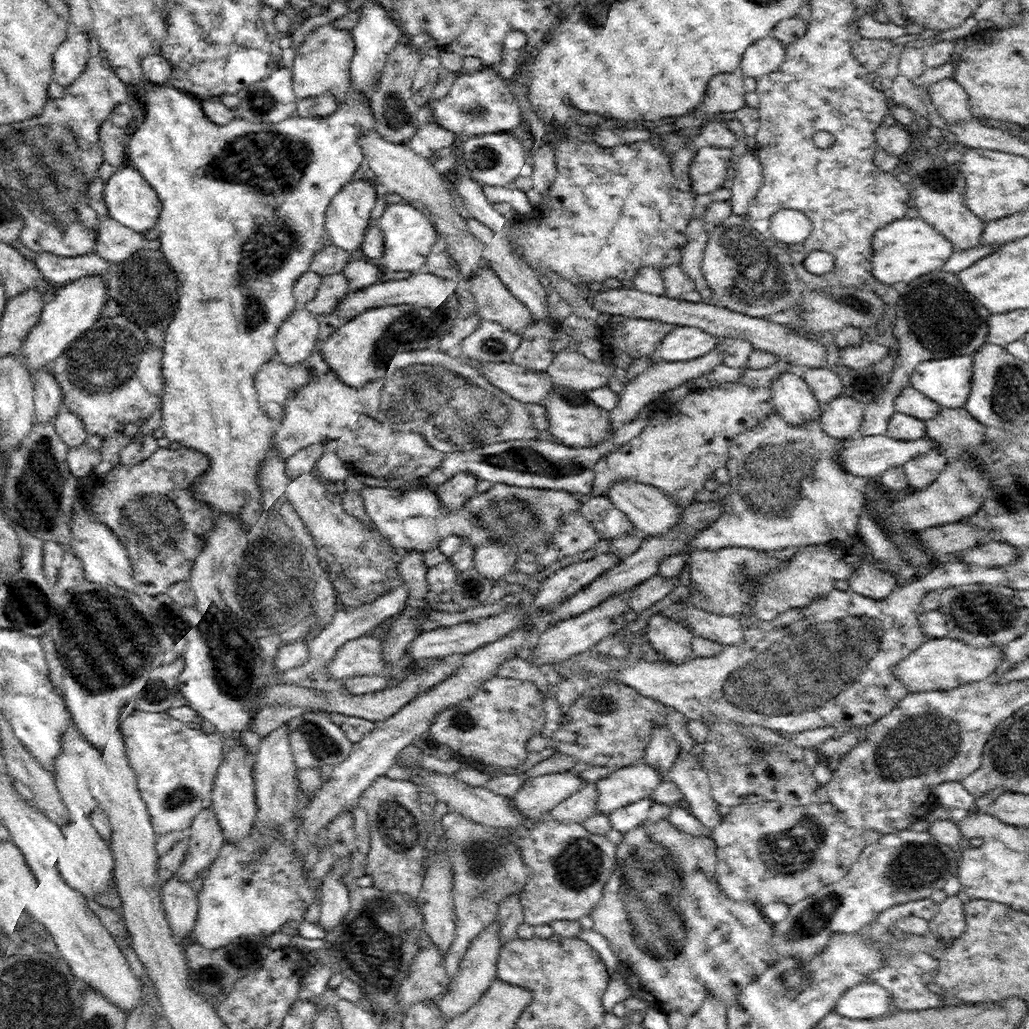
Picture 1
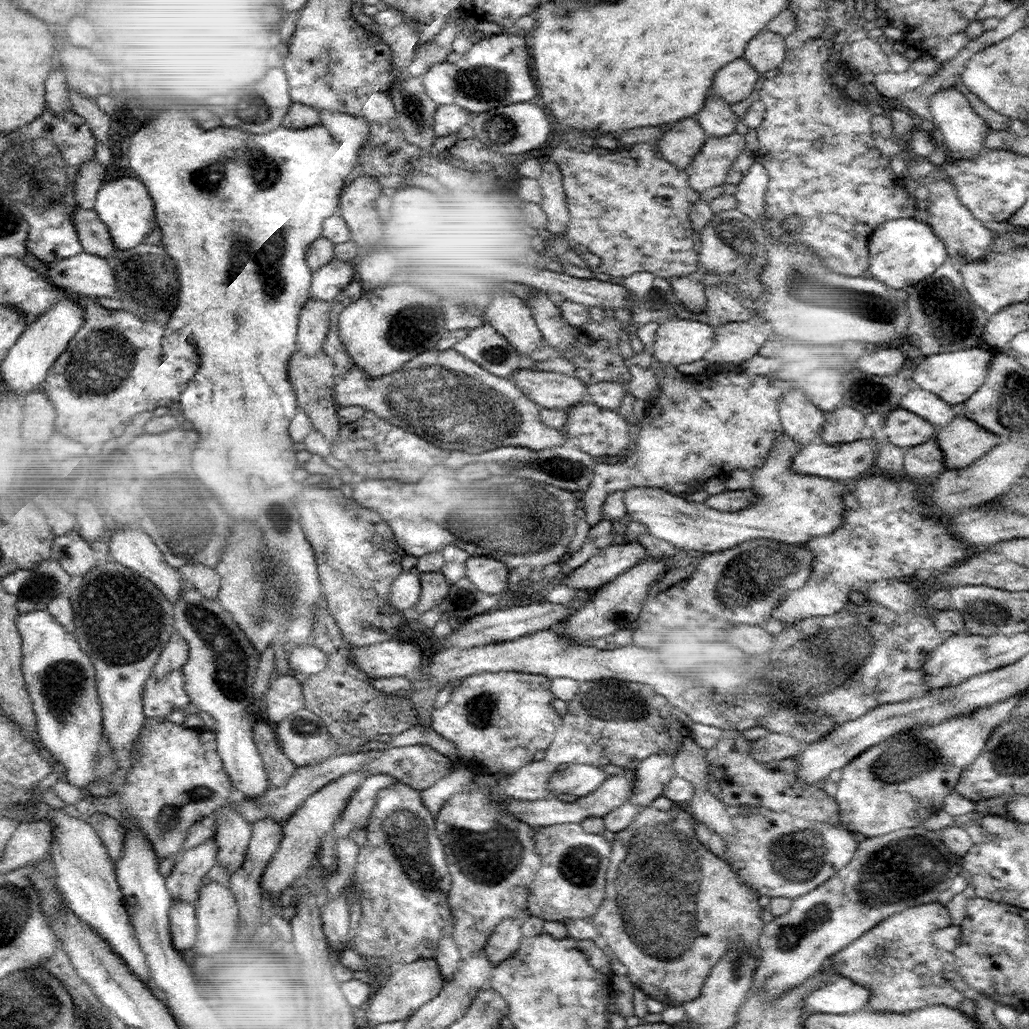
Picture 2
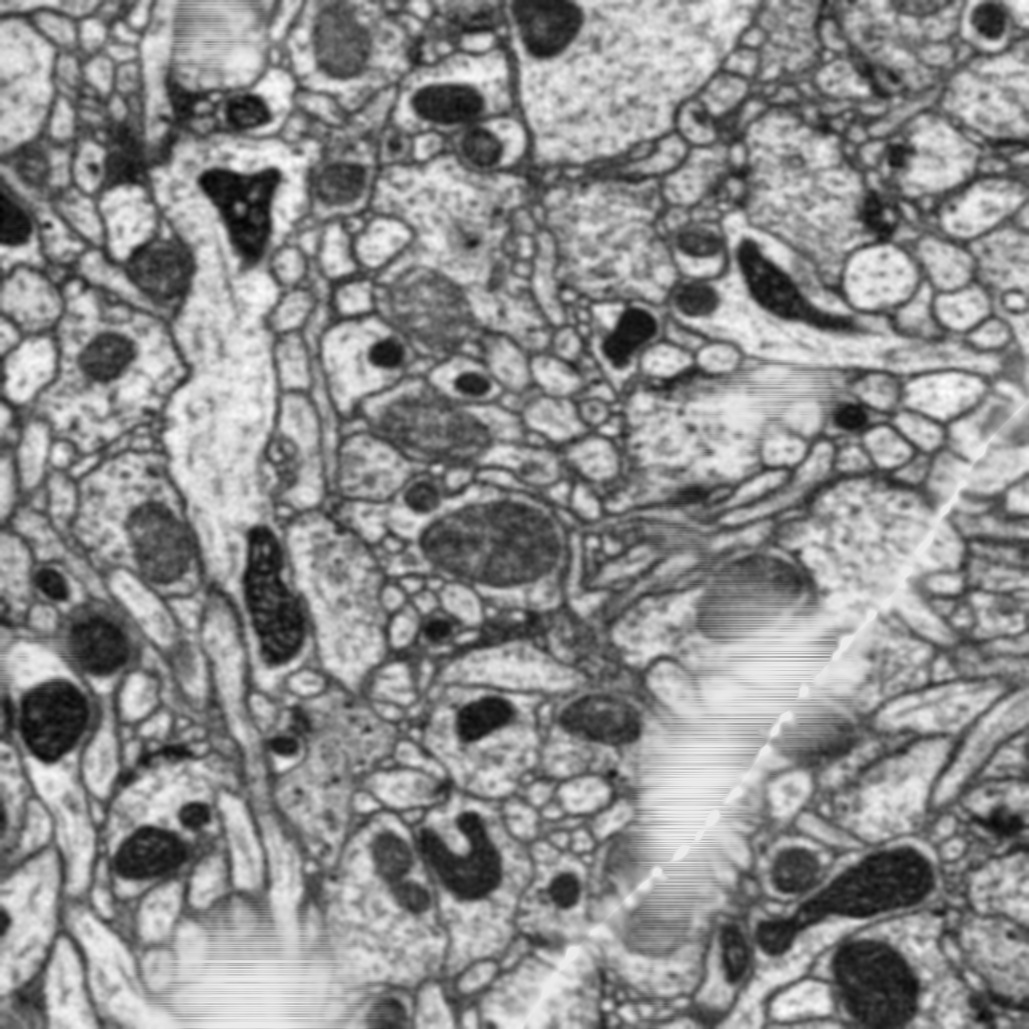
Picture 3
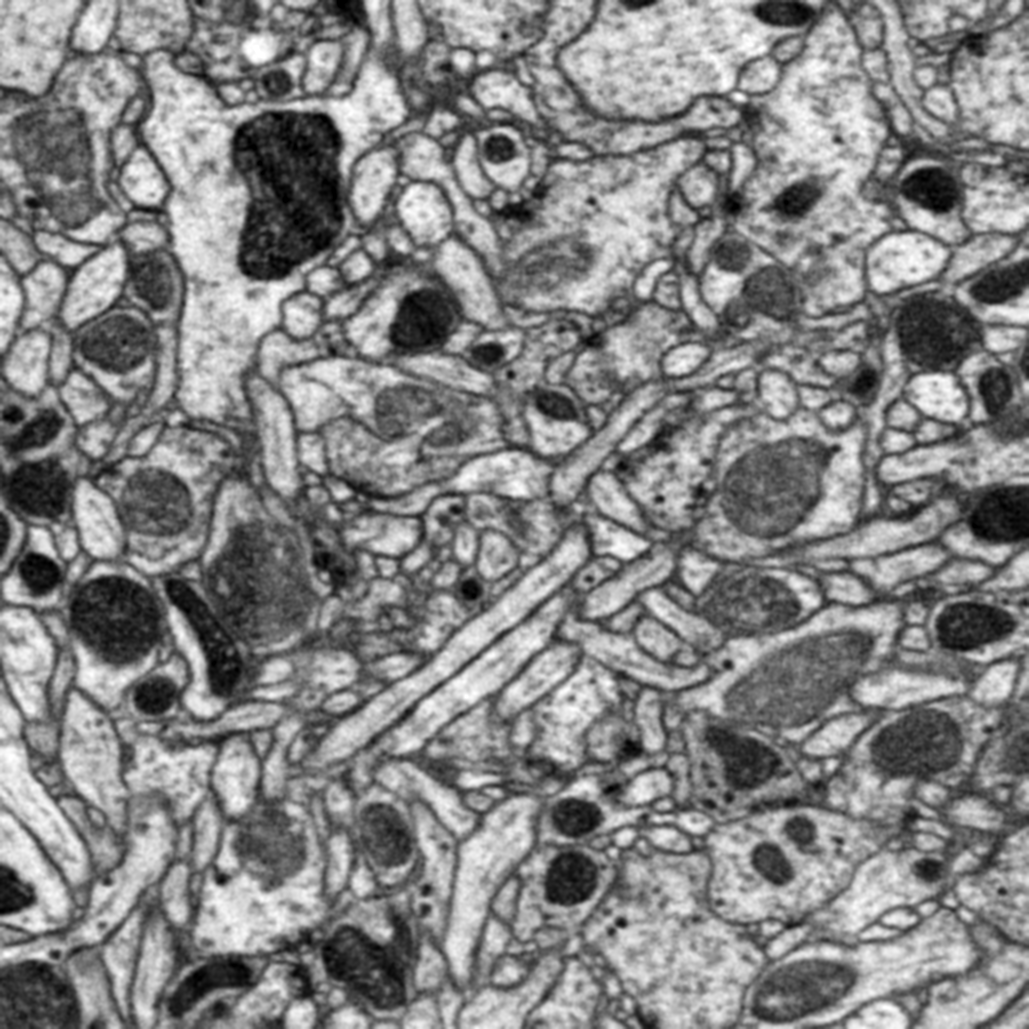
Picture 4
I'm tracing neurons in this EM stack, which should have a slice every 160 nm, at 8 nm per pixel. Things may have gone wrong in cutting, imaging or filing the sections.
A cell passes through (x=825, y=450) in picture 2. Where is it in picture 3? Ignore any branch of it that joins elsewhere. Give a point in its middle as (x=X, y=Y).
(x=750, y=491)

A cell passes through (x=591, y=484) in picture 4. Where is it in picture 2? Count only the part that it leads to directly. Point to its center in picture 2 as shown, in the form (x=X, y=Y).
(x=791, y=507)

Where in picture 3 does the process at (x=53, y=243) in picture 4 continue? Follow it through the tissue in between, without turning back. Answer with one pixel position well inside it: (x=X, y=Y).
(x=94, y=266)

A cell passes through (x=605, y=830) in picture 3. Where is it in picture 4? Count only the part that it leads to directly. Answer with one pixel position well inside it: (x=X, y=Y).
(x=650, y=704)

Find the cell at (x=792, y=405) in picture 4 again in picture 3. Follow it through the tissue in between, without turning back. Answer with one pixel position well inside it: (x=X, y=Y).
(x=781, y=450)

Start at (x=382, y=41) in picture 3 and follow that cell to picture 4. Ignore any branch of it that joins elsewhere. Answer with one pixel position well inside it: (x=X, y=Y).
(x=324, y=57)

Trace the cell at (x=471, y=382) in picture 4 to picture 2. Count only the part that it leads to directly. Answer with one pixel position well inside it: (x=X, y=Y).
(x=548, y=390)

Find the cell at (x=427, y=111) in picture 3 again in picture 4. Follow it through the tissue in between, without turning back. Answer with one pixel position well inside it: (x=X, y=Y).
(x=492, y=88)

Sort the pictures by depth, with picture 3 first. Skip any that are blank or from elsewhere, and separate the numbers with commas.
3, 2, 1, 4

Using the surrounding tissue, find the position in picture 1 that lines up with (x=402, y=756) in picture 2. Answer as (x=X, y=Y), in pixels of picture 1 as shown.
(x=398, y=756)

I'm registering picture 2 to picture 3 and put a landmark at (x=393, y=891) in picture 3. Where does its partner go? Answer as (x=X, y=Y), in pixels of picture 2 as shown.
(x=411, y=870)

